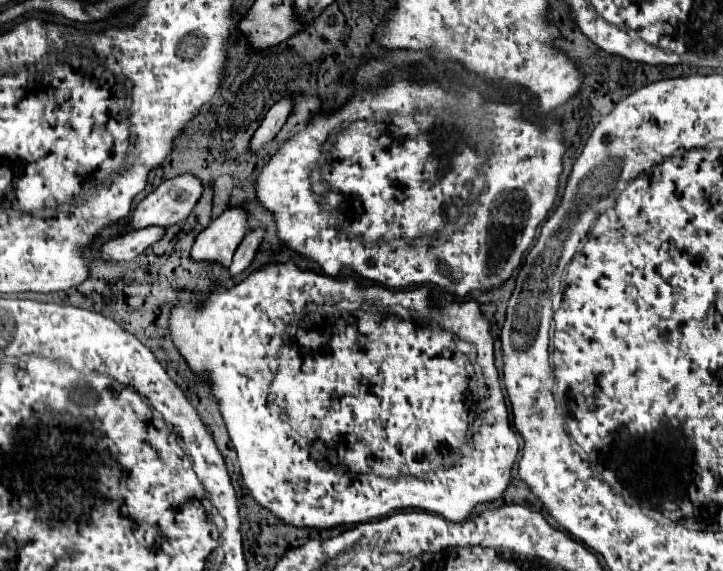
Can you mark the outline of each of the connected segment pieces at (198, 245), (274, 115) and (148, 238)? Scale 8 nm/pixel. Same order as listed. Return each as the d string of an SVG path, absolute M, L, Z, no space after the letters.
M225 210L195 240L189 258L193 262L217 262L229 266L235 248L247 232L247 212Z
M285 96L281 98L275 106L271 106L271 110L267 112L267 116L263 118L257 134L253 136L253 142L251 142L251 148L253 150L259 150L261 146L265 146L267 142L271 142L271 138L281 130L281 126L285 124L289 112L291 112L291 96Z
M151 226L145 230L133 230L125 236L111 238L101 246L101 258L107 262L121 262L121 260L133 260L139 256L147 246L157 242L165 234L163 228Z

